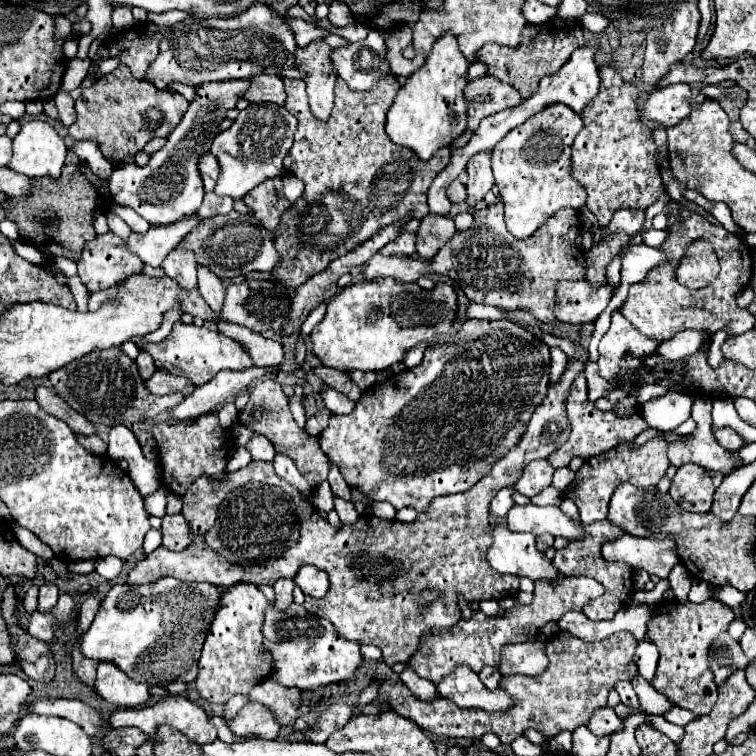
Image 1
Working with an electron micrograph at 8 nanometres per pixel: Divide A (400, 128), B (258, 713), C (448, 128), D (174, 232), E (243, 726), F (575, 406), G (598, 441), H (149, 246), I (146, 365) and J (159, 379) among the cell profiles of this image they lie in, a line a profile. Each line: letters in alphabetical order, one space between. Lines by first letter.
A C
B E
D H
F G
I
J

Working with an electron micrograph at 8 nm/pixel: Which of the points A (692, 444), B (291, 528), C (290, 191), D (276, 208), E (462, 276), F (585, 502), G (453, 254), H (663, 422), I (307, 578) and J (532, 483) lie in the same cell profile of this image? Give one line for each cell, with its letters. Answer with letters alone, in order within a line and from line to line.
A
B
C
D
E G
F
H
I
J

